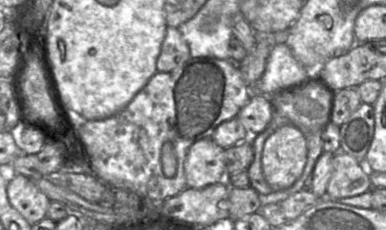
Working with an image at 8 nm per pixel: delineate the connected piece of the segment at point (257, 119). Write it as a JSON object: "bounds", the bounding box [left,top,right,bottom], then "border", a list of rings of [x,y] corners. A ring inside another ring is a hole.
{"bounds":[237,93,272,136],"border":[[[252,93],[251,99],[237,117],[252,136],[255,133],[262,133],[269,126],[272,114],[270,98],[260,93]]]}

